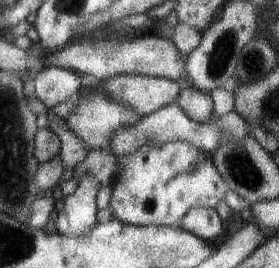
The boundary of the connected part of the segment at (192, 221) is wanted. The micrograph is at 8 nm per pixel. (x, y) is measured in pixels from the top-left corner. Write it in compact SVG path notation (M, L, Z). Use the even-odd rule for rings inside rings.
M208 207L190 209L183 217L181 227L206 243L214 243L222 233L222 221L218 213Z

